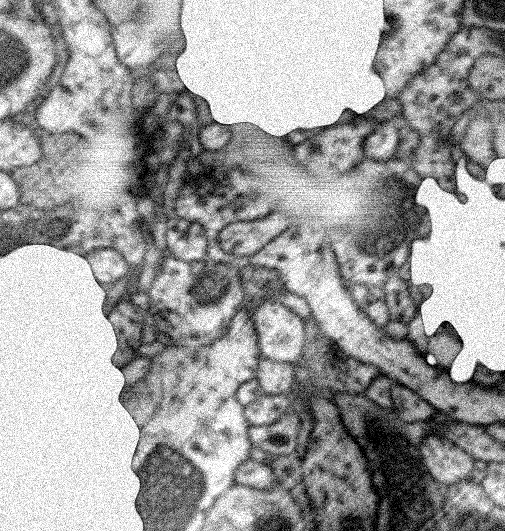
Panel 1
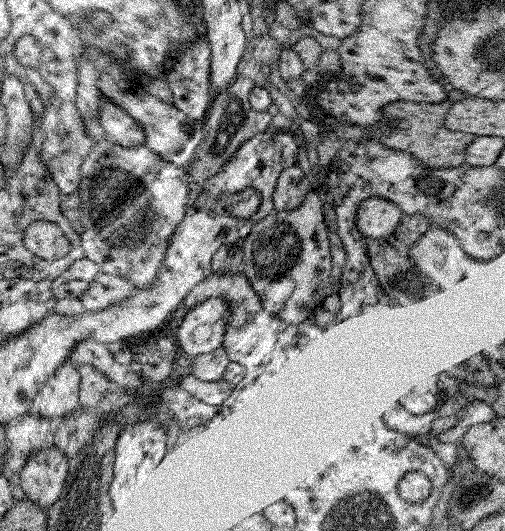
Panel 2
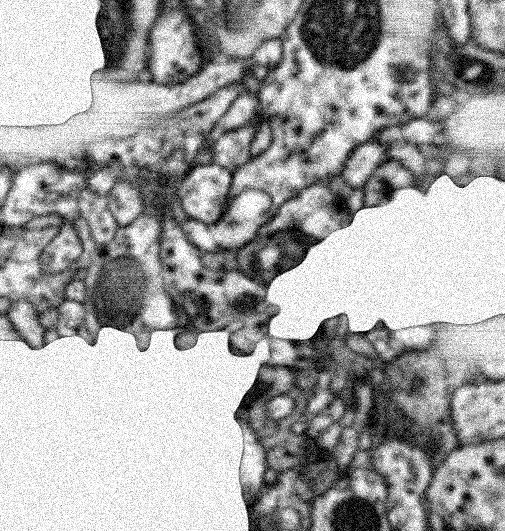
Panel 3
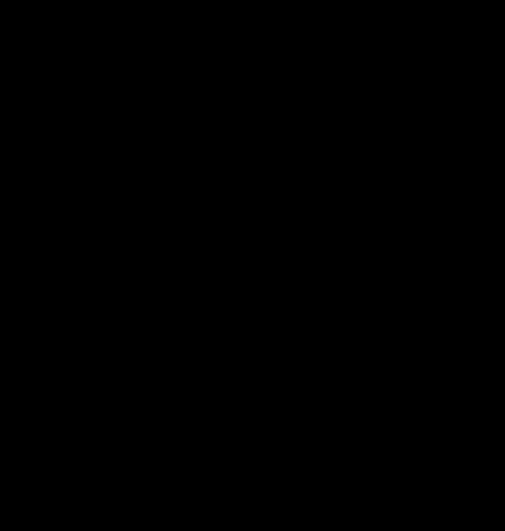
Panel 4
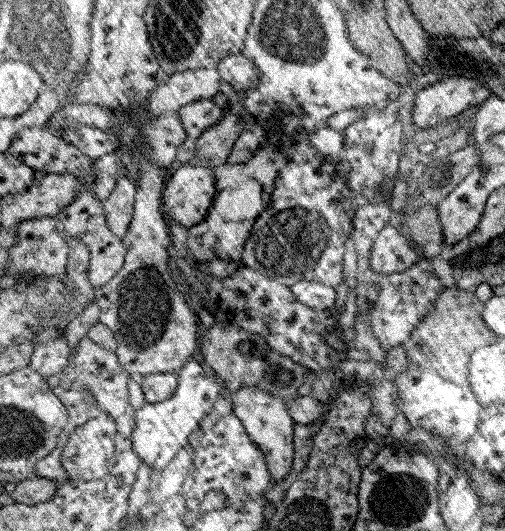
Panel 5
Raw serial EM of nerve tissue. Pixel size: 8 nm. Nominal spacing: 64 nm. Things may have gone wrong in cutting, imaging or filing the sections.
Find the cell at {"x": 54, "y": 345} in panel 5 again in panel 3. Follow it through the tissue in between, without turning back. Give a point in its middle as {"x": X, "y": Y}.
{"x": 22, "y": 315}

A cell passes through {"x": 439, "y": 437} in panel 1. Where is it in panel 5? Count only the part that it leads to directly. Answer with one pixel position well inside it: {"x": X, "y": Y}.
{"x": 14, "y": 87}

